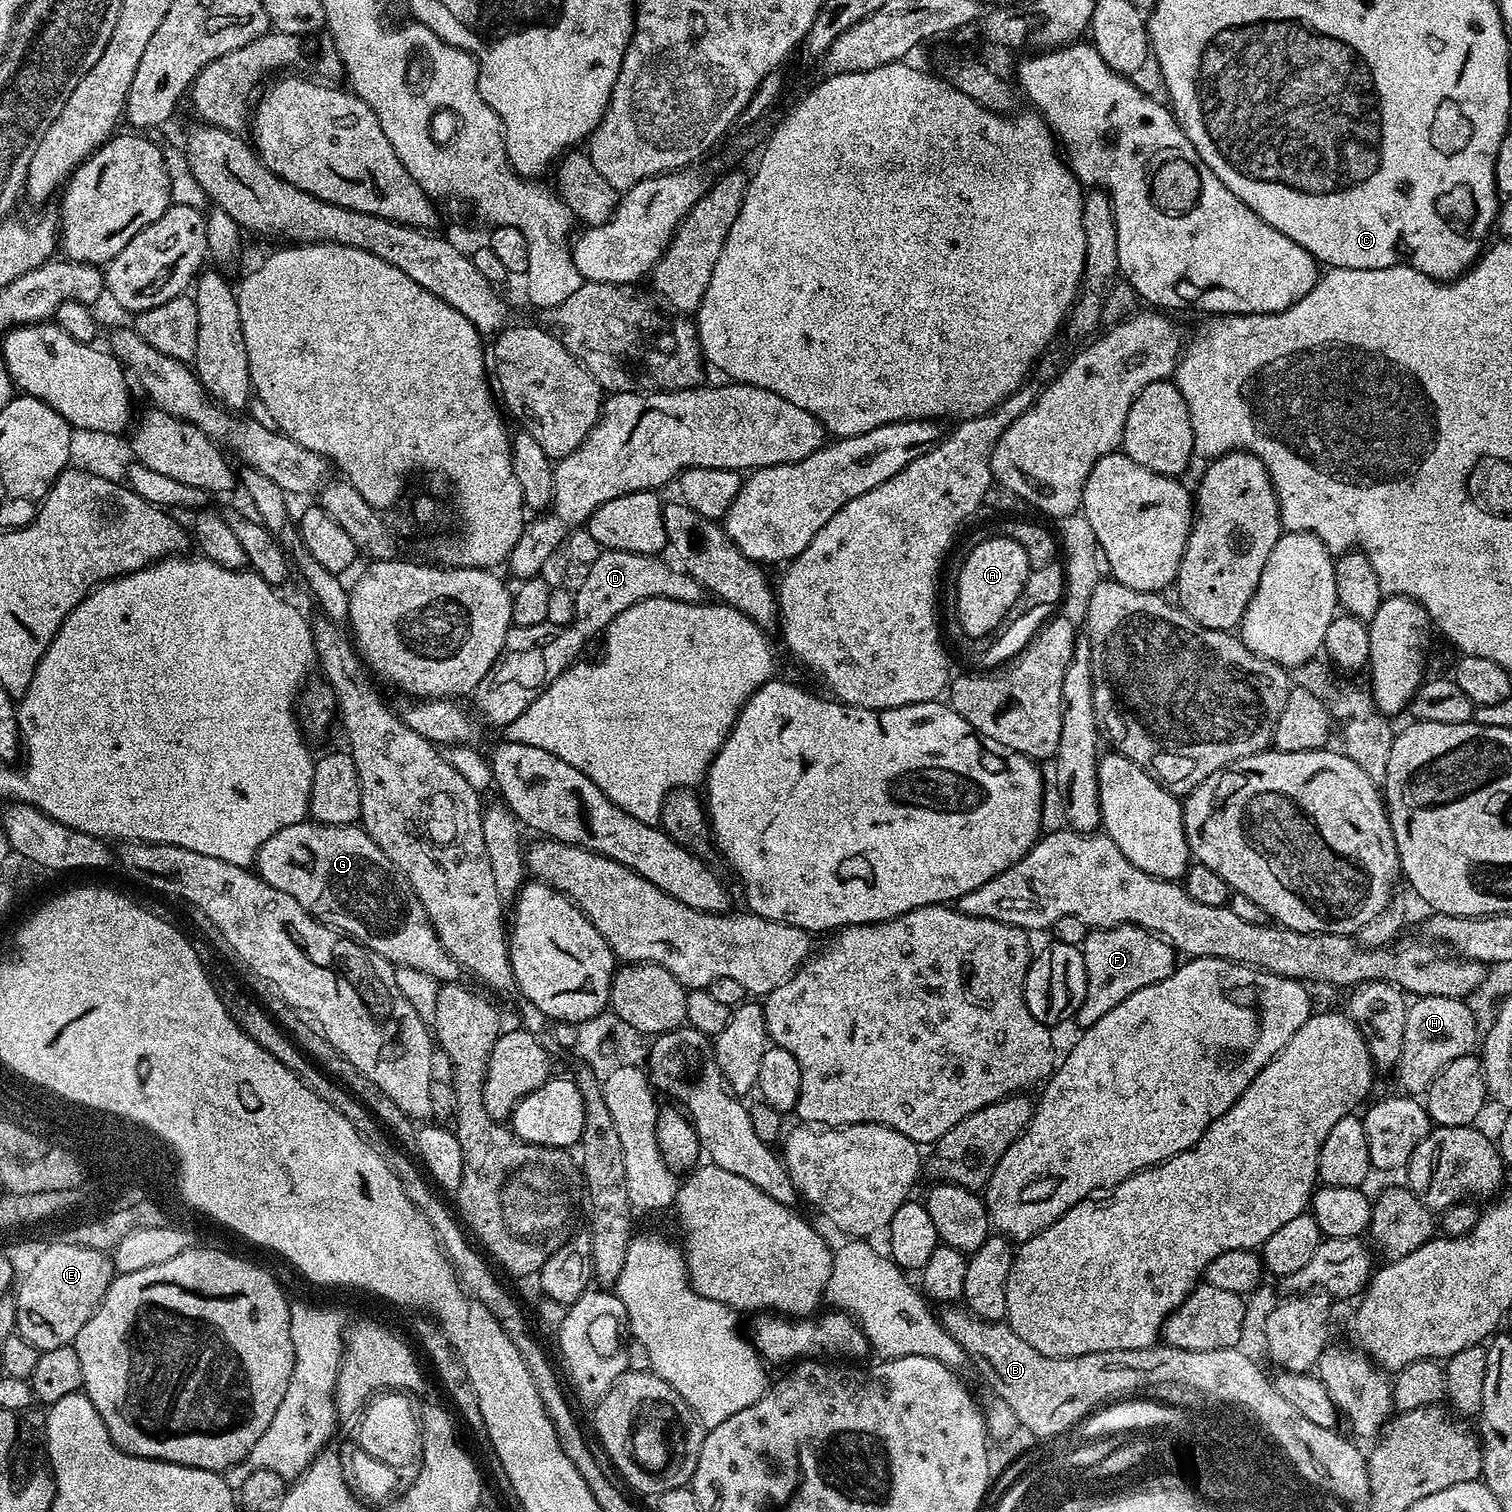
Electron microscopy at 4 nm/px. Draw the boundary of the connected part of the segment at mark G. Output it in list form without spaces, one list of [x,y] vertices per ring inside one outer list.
[[[317,822],[286,826],[260,847],[254,861],[254,871],[261,880],[274,886],[274,890],[290,894],[290,898],[294,898],[294,902],[298,902],[298,906],[306,909],[315,920],[343,932],[351,940],[357,940],[363,948],[374,950],[374,954],[382,954],[382,958],[389,960],[392,965],[422,970],[422,974],[428,974],[438,982],[456,982],[461,979],[460,963],[442,946],[408,879],[396,871],[390,858],[382,854],[380,847],[368,837],[363,827]]]

